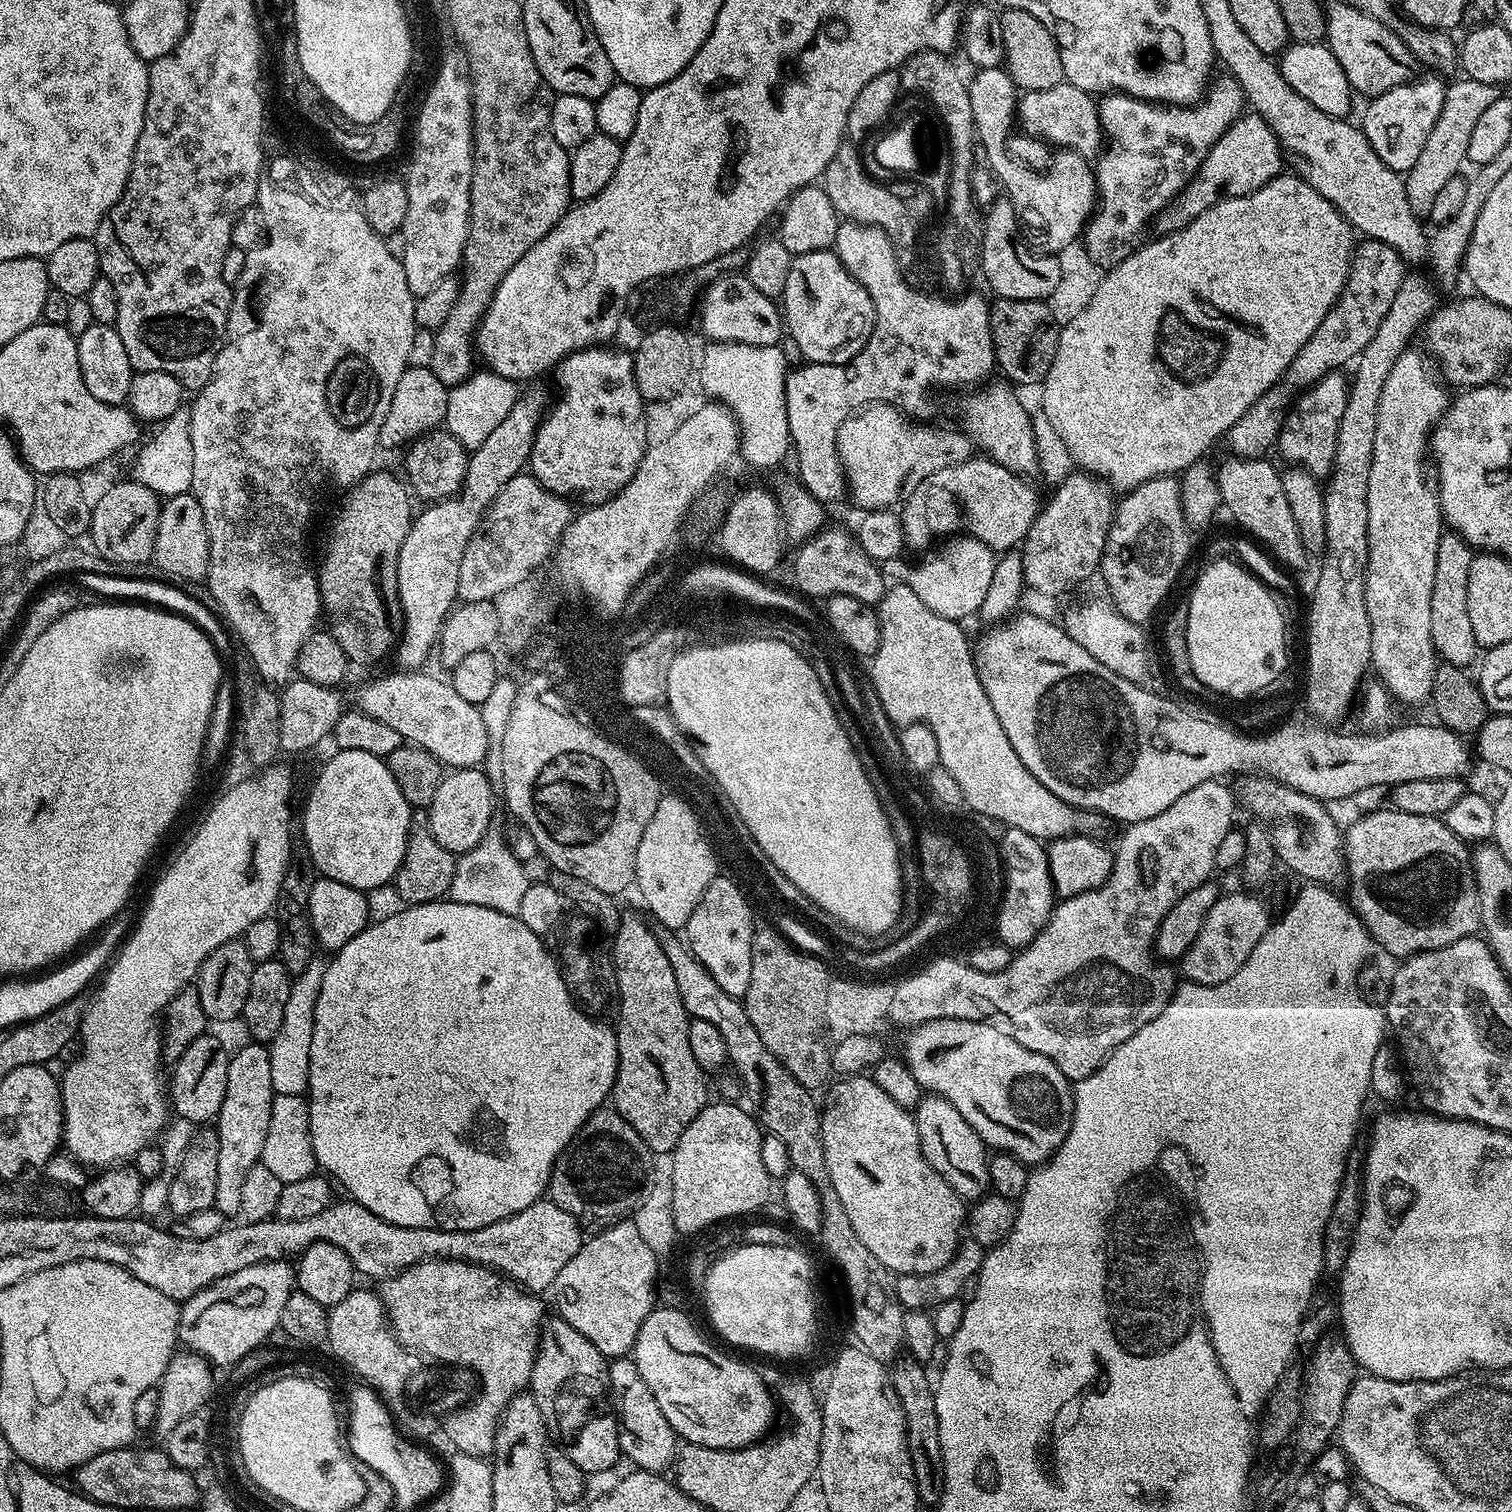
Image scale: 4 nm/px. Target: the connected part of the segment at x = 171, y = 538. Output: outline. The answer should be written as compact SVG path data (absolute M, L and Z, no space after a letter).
M191 492L167 497L161 503L158 534L152 555L154 564L157 564L165 572L165 574L163 573L165 577L171 578L173 581L203 581L207 577L210 542L206 530L206 518L202 518L202 506L198 506L198 502Z

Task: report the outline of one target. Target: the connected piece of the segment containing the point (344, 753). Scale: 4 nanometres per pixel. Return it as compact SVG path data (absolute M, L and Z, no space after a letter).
M336 750L333 756L320 768L320 773L316 776L316 781L312 784L312 789L308 792L308 801L304 804L304 840L303 847L307 848L310 858L314 862L317 873L325 880L342 882L346 886L354 886L359 892L371 893L371 888L380 888L383 884L391 885L396 878L398 866L402 866L402 858L406 854L406 842L408 841L408 831L410 830L410 818L412 817L412 805L402 798L402 790L398 790L398 782L394 782L394 774L390 774L387 759L366 754L361 750Z

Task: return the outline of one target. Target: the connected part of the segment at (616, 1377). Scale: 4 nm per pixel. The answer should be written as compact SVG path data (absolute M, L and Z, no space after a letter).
M616 1358L608 1365L608 1387L612 1393L612 1406L616 1409L616 1422L620 1425L620 1451L625 1457L633 1460L637 1469L645 1472L663 1473L664 1467L673 1463L678 1452L678 1437L676 1431L666 1422L666 1414L662 1414L662 1406L650 1394L650 1386L642 1382L642 1374L638 1374L635 1359Z

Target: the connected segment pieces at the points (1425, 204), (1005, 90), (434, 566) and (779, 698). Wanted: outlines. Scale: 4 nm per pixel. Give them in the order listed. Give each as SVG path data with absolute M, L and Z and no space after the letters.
M1467 78L1459 79L1445 87L1442 114L1438 114L1438 122L1434 122L1434 130L1430 130L1430 138L1426 138L1422 154L1418 154L1418 162L1414 162L1412 169L1406 173L1408 196L1416 215L1421 218L1427 217L1430 206L1434 206L1434 198L1441 192L1444 183L1461 175L1460 167L1468 160L1470 137L1478 118L1502 94L1497 85Z
M1003 67L982 68L973 80L967 81L970 110L974 110L975 139L984 147L987 167L990 169L1003 195L1014 206L1020 222L1022 239L1033 252L1057 254L1069 244L1081 239L1085 225L1098 203L1096 173L1085 157L1067 150L1057 151L1045 172L1035 172L1019 164L1008 153L1008 135L1014 132L1018 89Z
M538 389L521 391L510 409L510 414L486 437L482 446L471 449L464 485L455 498L429 503L424 513L413 519L398 554L398 598L404 611L400 639L394 649L394 657L401 669L420 670L425 667L428 655L433 655L440 638L440 627L448 617L458 597L458 574L464 551L496 496L514 477L525 471L532 458L536 431L546 415L544 396Z
M731 638L723 643L697 644L695 648L685 648L676 653L669 662L666 674L667 709L671 712L674 722L695 747L697 758L724 792L726 798L733 803L746 824L753 841L761 847L762 853L773 866L809 897L832 919L848 927L853 933L878 935L880 931L890 928L900 914L903 902L902 873L900 869L899 848L891 830L891 822L883 812L875 796L874 786L862 768L859 756L850 744L847 732L841 724L841 713L838 708L827 700L818 674L812 669L809 657L803 651L794 649L782 640Z

